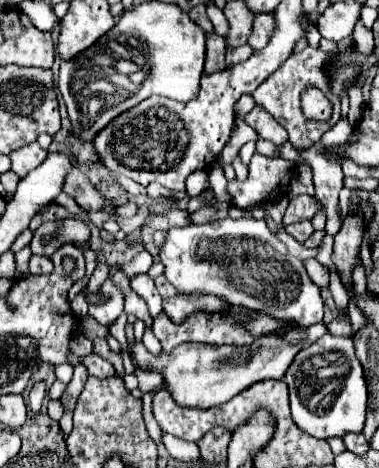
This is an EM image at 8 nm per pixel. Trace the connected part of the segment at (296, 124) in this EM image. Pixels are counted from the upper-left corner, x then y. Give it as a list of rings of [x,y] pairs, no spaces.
[[[306,46],[306,50],[302,50],[302,52],[292,52],[290,56],[288,56],[288,60],[270,76],[270,78],[266,78],[258,88],[256,88],[256,92],[253,92],[252,96],[258,104],[258,106],[262,106],[266,112],[270,112],[272,116],[280,116],[280,126],[284,126],[284,130],[288,132],[288,138],[290,138],[290,142],[294,144],[294,148],[298,148],[298,146],[304,146],[304,148],[310,148],[312,144],[316,144],[316,142],[320,142],[320,138],[322,138],[322,134],[324,132],[328,132],[338,120],[340,120],[340,100],[338,98],[330,98],[330,102],[332,102],[332,116],[328,118],[328,120],[324,120],[324,122],[318,122],[318,120],[308,120],[304,114],[302,114],[302,110],[300,110],[300,92],[304,90],[304,88],[320,88],[322,92],[330,92],[330,88],[328,88],[328,78],[326,78],[326,74],[322,72],[322,66],[326,64],[326,60],[330,58],[332,54],[328,54],[328,52],[322,52],[322,50],[316,50],[316,48],[310,48],[310,46]]]

